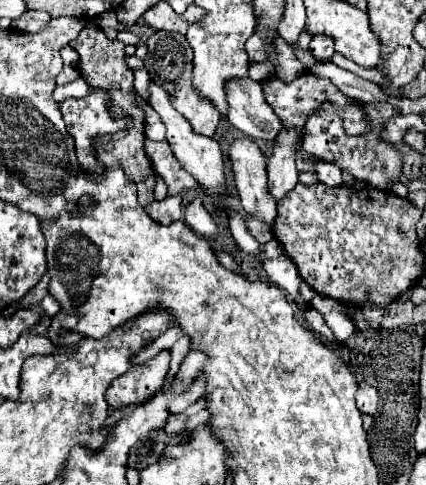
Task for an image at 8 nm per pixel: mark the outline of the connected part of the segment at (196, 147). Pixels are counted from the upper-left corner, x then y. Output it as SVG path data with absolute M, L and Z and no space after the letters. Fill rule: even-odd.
M150 83L150 105L152 109L160 115L162 123L166 125L166 141L170 143L174 155L178 157L178 161L182 163L182 167L200 183L200 187L204 189L206 195L220 199L220 195L224 193L224 157L220 153L220 145L216 139L212 137L204 137L204 135L196 135L190 127L190 123L186 119L182 119L182 115L172 107L170 103L170 95L164 87L158 87L156 83Z

